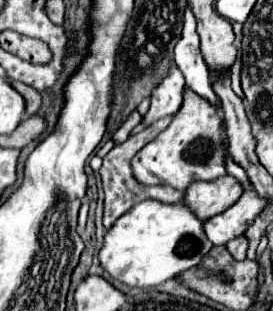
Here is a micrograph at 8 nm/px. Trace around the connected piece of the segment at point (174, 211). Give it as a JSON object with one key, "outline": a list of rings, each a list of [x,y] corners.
{"outline":[[[149,198],[115,220],[105,234],[99,260],[101,266],[123,284],[151,288],[199,266],[211,248],[213,244],[205,236],[203,222],[185,204],[161,204]]]}

